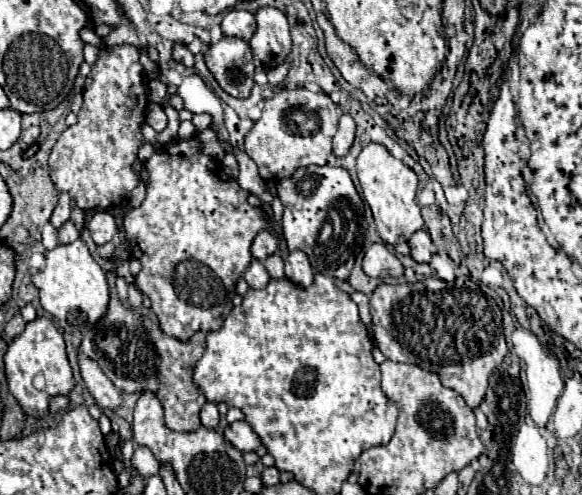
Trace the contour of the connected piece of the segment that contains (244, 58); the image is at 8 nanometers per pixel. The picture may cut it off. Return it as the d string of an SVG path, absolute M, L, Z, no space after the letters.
M225 36L217 44L211 44L205 54L207 68L219 82L219 86L235 96L247 98L253 86L253 54L245 40Z

